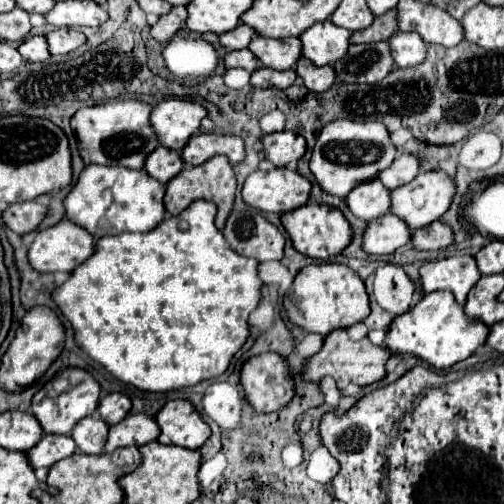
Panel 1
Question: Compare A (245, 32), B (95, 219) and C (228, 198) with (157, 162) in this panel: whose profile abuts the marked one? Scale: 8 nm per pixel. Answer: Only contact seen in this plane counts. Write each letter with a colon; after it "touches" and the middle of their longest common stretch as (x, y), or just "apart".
A: apart
B: touches (153, 177)
C: touches (176, 175)

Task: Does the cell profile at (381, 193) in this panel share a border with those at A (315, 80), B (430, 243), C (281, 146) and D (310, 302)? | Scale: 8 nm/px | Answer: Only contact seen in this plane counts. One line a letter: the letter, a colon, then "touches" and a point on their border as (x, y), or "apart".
A: apart
B: apart
C: apart
D: apart

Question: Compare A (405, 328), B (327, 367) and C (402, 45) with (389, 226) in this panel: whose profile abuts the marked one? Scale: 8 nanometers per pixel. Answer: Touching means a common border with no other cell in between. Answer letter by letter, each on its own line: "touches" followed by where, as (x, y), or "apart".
A: apart
B: apart
C: apart

